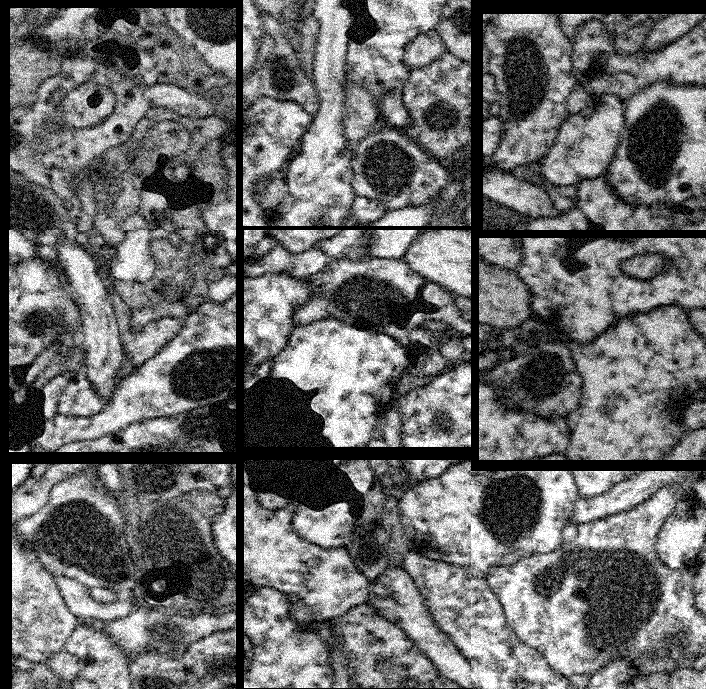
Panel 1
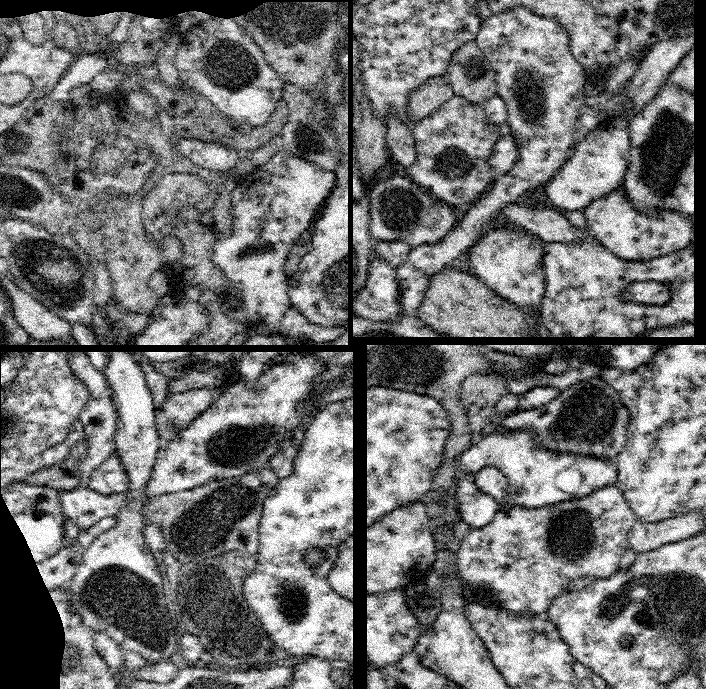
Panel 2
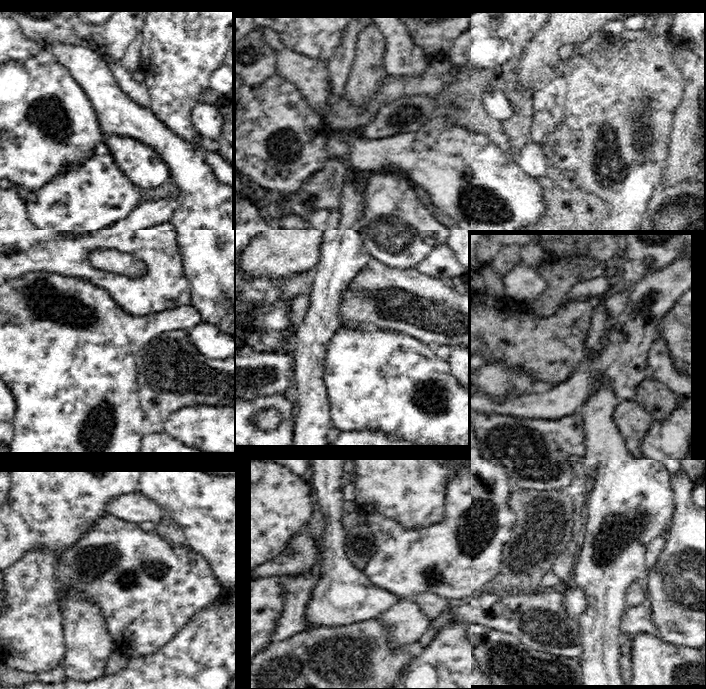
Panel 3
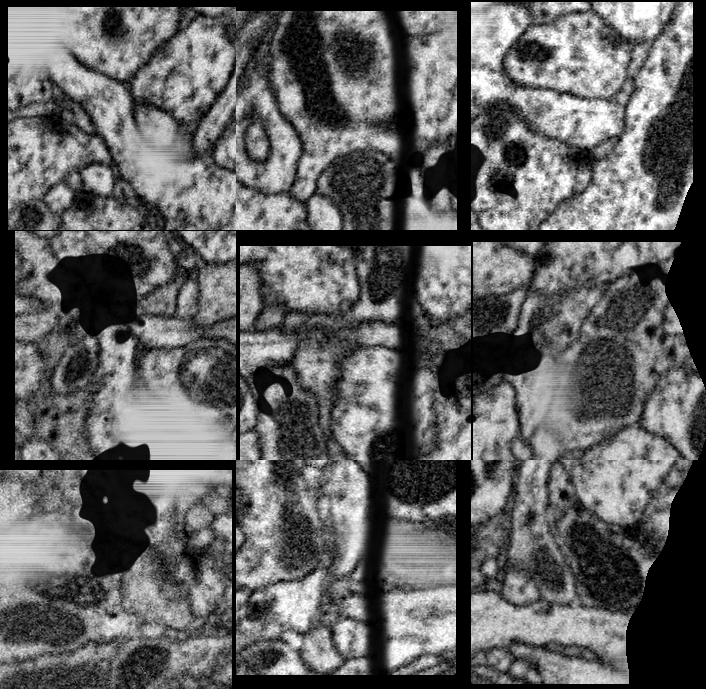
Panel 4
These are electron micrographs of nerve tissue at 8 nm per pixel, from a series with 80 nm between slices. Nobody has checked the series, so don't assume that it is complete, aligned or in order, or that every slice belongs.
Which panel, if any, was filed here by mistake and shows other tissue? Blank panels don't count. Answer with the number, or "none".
none

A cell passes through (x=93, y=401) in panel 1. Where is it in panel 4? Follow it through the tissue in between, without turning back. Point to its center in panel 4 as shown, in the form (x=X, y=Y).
(x=355, y=639)

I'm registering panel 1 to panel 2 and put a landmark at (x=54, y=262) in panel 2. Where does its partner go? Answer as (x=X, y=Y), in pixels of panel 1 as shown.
(x=32, y=205)

